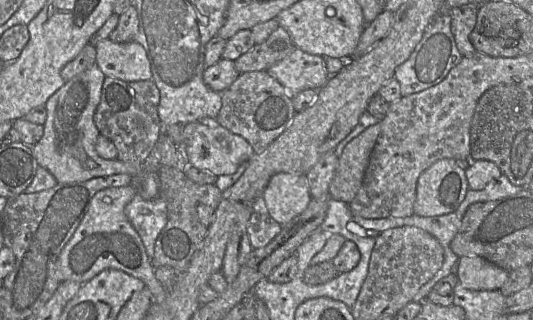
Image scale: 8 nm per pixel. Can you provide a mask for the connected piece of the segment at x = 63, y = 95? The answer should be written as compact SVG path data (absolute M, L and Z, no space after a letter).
M97 64L66 81L45 103L47 118L41 140L33 147L39 167L48 170L58 183L81 183L98 177L114 174L128 174L146 200L160 195L159 172L145 171L142 164L130 164L118 159L103 159L96 151L100 135L94 122L94 115L100 103L105 76Z

